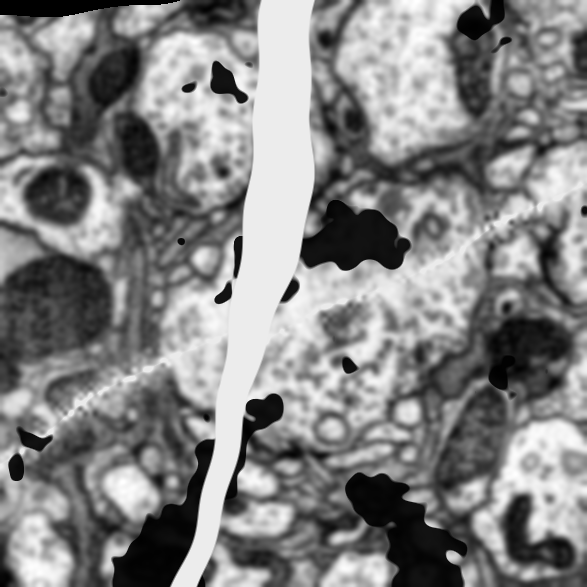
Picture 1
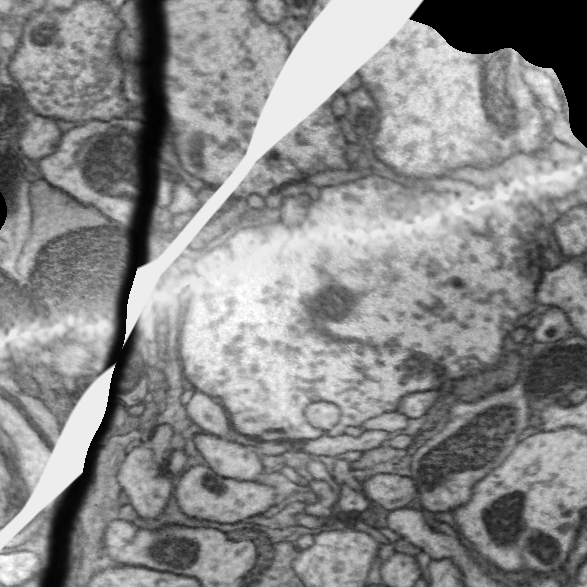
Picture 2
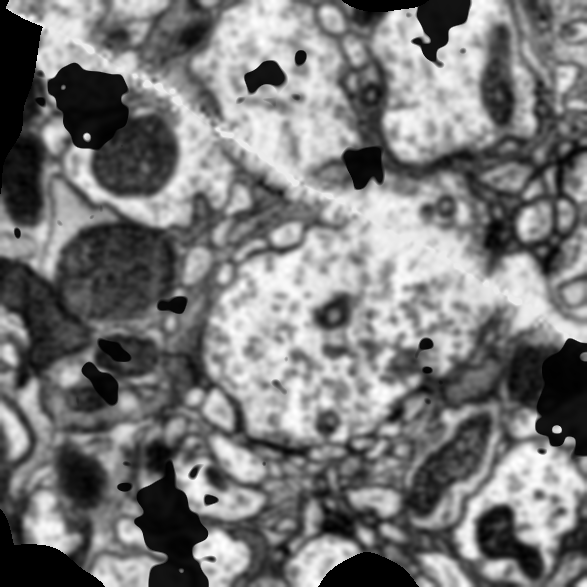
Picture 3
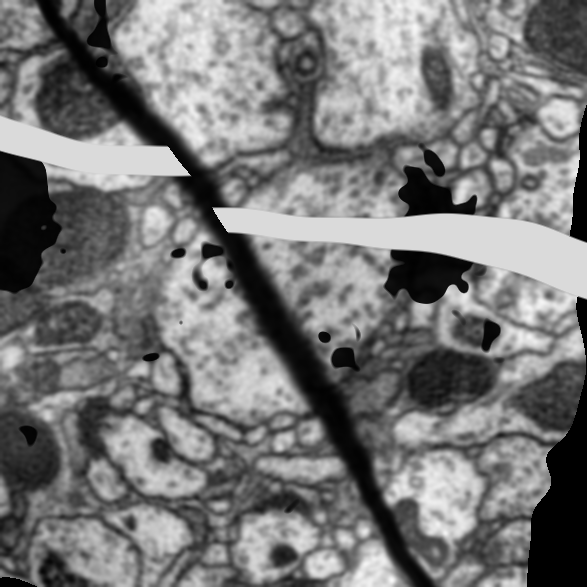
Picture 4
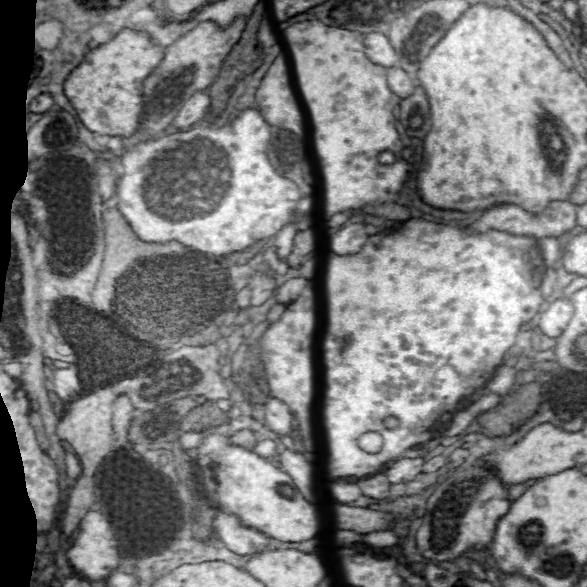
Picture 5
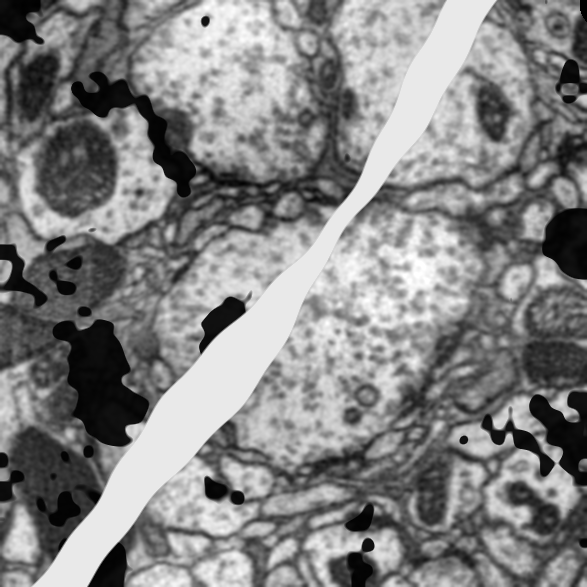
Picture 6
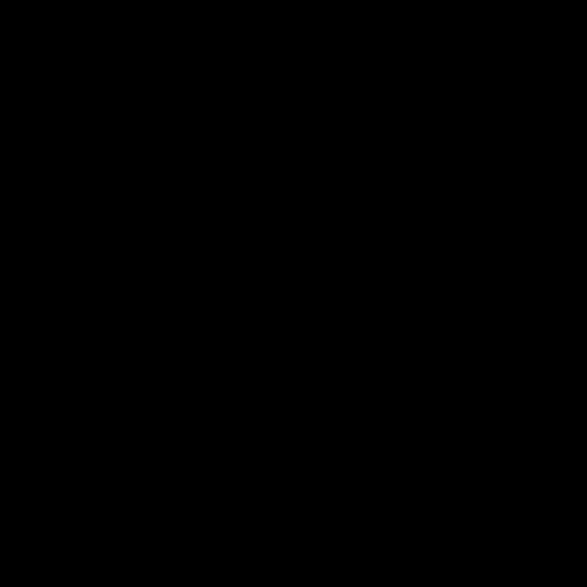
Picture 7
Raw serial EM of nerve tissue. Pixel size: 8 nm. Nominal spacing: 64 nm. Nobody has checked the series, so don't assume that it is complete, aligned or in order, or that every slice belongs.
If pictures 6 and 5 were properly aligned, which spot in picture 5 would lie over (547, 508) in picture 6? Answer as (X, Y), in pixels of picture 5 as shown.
(564, 548)

